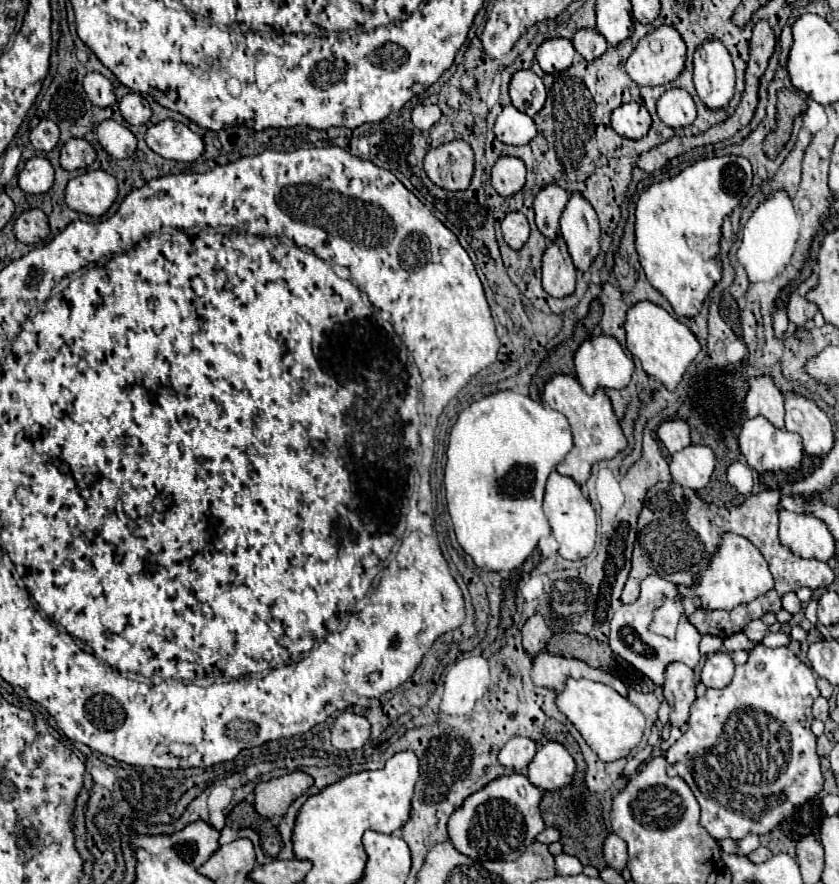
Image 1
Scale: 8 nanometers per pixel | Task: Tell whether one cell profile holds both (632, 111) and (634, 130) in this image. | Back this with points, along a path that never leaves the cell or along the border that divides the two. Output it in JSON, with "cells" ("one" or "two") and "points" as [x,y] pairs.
{"cells":"one","points":[[633,121]]}

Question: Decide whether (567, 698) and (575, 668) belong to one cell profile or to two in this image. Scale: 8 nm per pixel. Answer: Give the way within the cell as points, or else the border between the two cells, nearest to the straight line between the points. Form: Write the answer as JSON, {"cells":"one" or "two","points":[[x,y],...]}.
{"cells":"two","points":[[556,692],[564,688],[565,678],[575,677],[605,683],[612,687],[612,689],[615,689],[620,695],[627,696]]}

